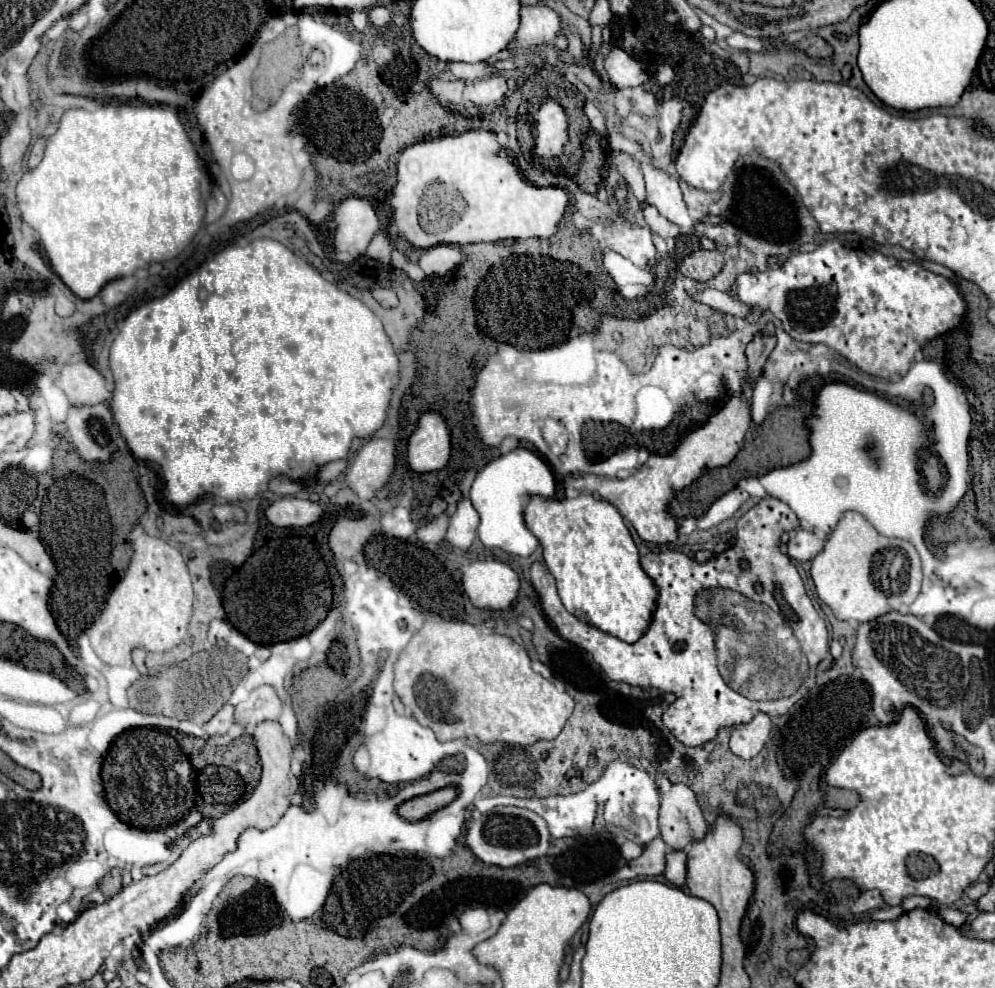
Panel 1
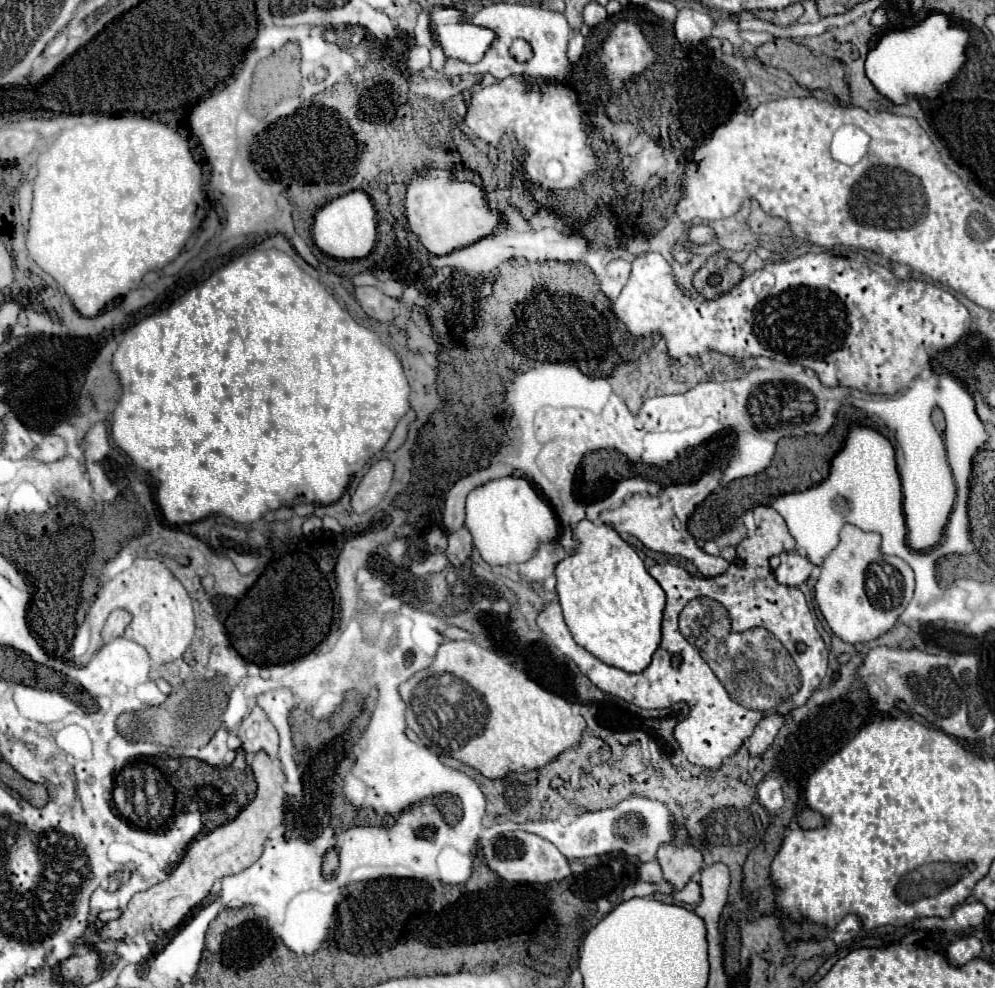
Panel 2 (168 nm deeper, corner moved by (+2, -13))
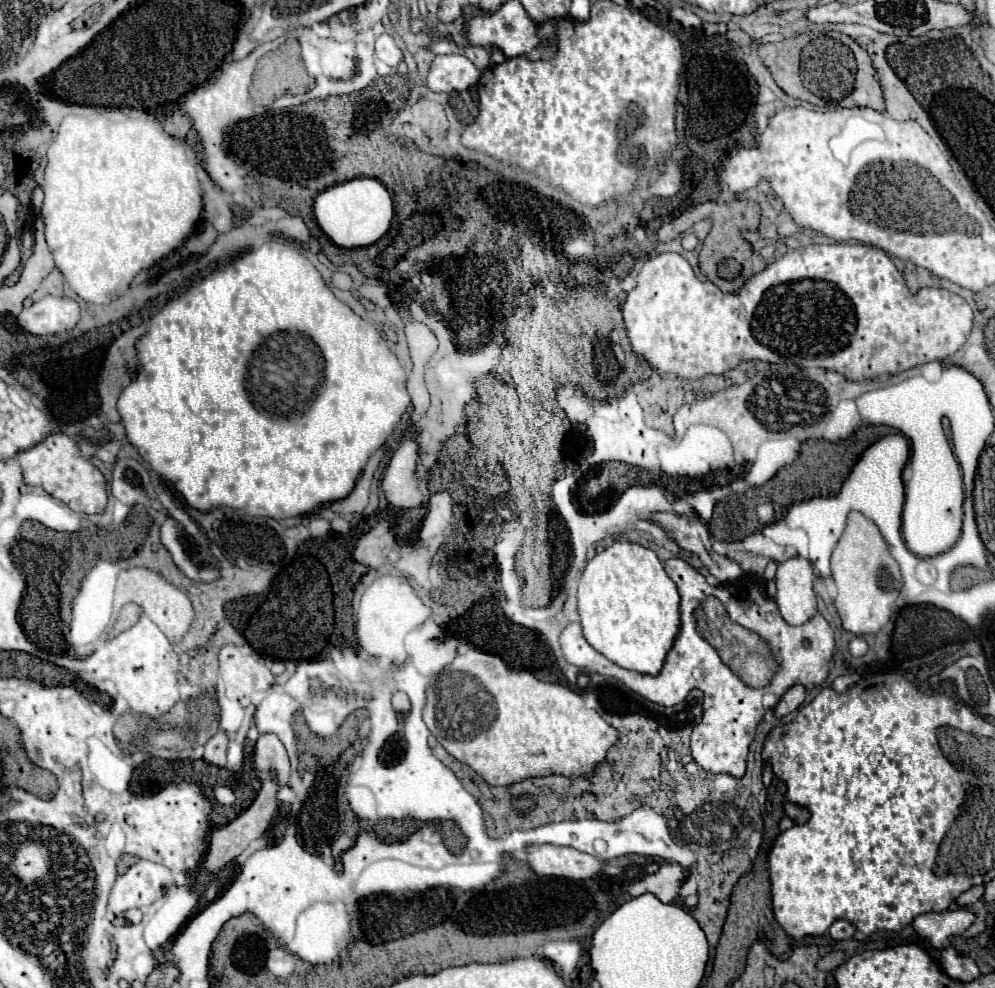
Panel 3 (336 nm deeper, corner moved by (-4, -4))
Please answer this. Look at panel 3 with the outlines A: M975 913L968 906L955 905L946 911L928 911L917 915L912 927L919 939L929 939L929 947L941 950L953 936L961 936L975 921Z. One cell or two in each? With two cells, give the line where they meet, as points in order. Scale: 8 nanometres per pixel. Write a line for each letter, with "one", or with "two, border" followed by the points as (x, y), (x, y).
A: one

